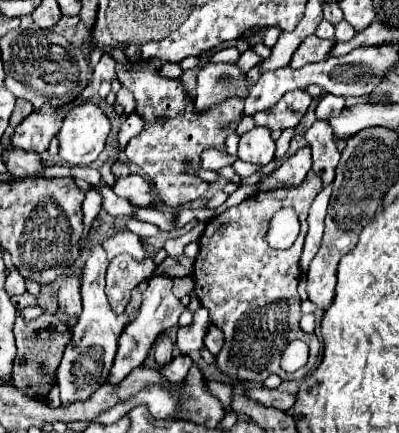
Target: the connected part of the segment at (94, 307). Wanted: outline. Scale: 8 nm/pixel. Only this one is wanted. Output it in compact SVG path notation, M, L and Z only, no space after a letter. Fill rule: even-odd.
M93 244L83 268L83 278L81 278L81 296L83 296L83 312L77 320L77 324L73 326L73 340L71 344L65 348L61 366L57 370L57 386L61 392L61 404L67 406L71 402L77 400L87 400L101 384L107 382L109 378L109 370L111 370L111 362L115 358L117 352L117 338L123 332L123 328L134 320L138 312L132 315L113 314L113 310L109 308L107 296L103 292L105 288L105 272L107 272L109 260L105 256L105 250L101 244Z

